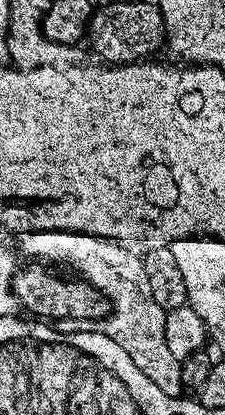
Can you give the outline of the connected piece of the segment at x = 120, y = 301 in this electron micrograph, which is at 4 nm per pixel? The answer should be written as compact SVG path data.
M26 232L17 237L16 248L23 257L30 256L26 258L38 262L71 264L81 279L103 292L110 299L111 313L105 320L97 321L97 331L124 346L132 362L136 362L136 366L140 366L140 370L144 370L144 374L148 374L148 378L152 378L152 382L156 382L164 394L183 395L182 361L168 350L165 337L167 309L162 308L156 298L152 298L152 282L148 282L145 259L130 249L133 247L83 232Z

